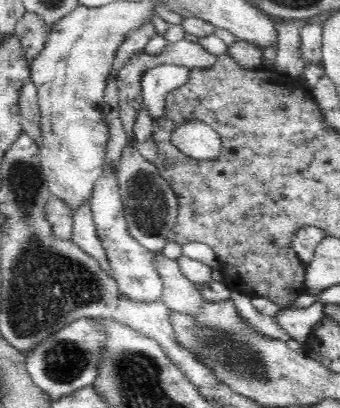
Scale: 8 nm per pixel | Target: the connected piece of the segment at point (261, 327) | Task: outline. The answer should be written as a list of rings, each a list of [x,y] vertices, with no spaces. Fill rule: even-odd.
[[[231,291],[231,299],[240,310],[241,317],[245,317],[249,321],[249,325],[253,325],[253,329],[257,329],[257,333],[263,333],[267,337],[277,338],[285,342],[291,340],[291,335],[287,333],[287,330],[281,328],[274,316],[265,316],[265,314],[255,310],[255,306],[251,304],[251,298],[247,294]]]

